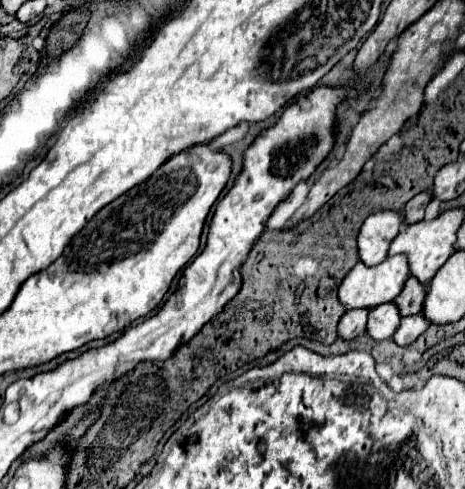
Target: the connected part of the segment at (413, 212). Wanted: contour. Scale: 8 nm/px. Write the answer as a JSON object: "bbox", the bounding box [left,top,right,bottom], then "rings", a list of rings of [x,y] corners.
{"bbox":[402,192,432,224],"rings":[[[426,192],[414,196],[414,198],[404,206],[404,210],[402,210],[402,214],[404,214],[404,224],[416,224],[416,222],[424,220],[424,208],[428,206],[430,200],[432,200],[432,198],[430,198],[430,194],[426,194]]]}

